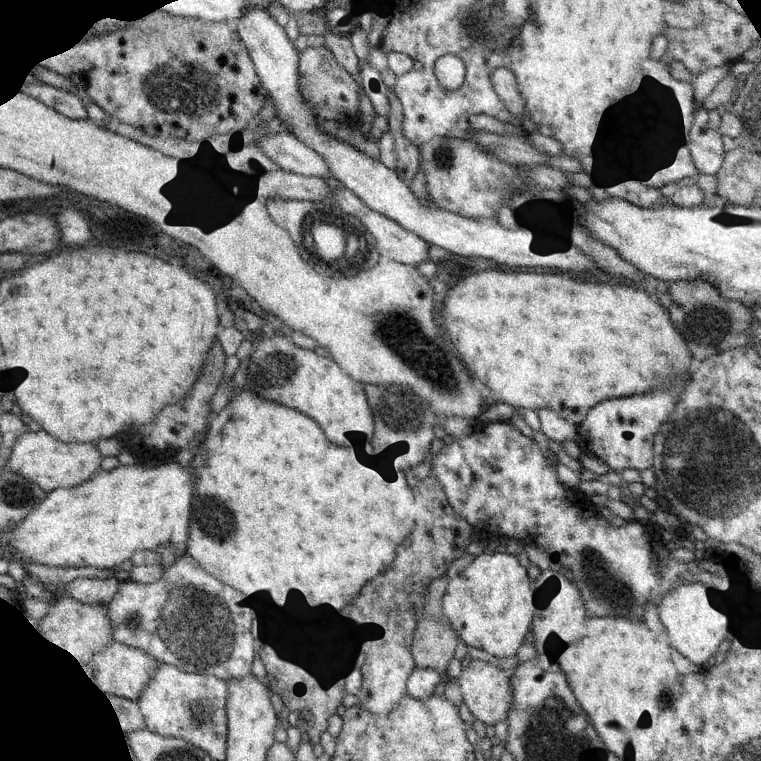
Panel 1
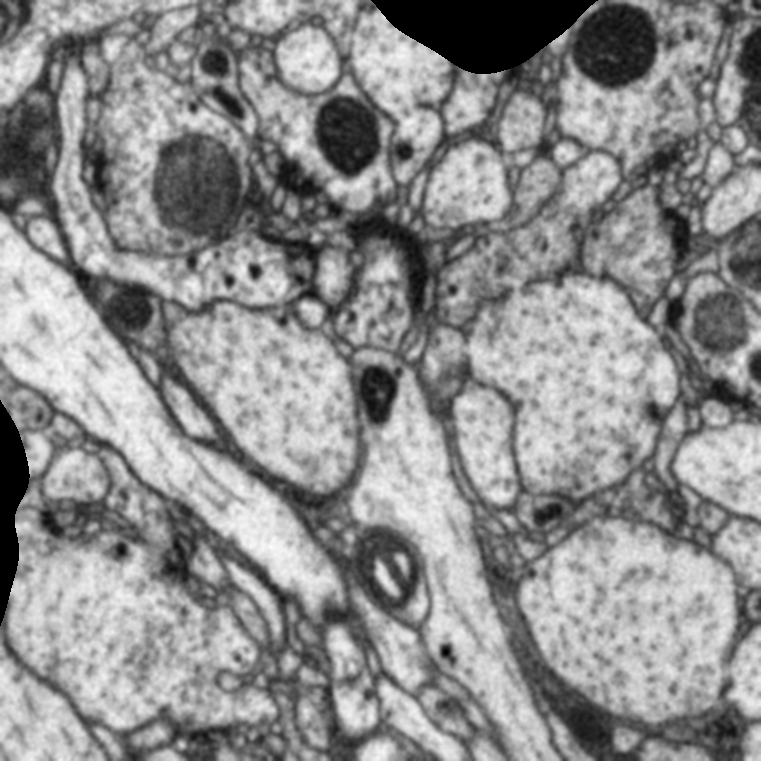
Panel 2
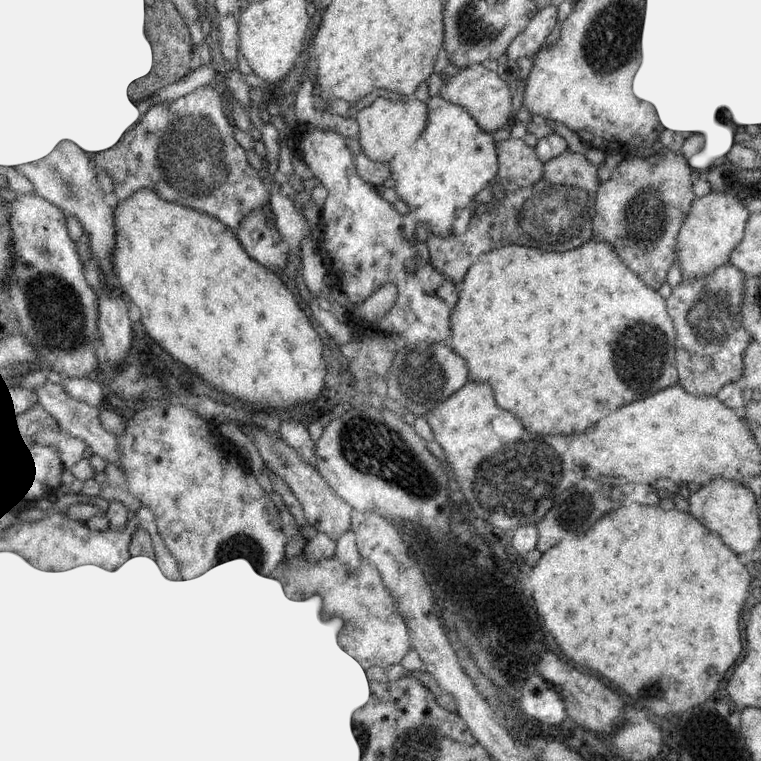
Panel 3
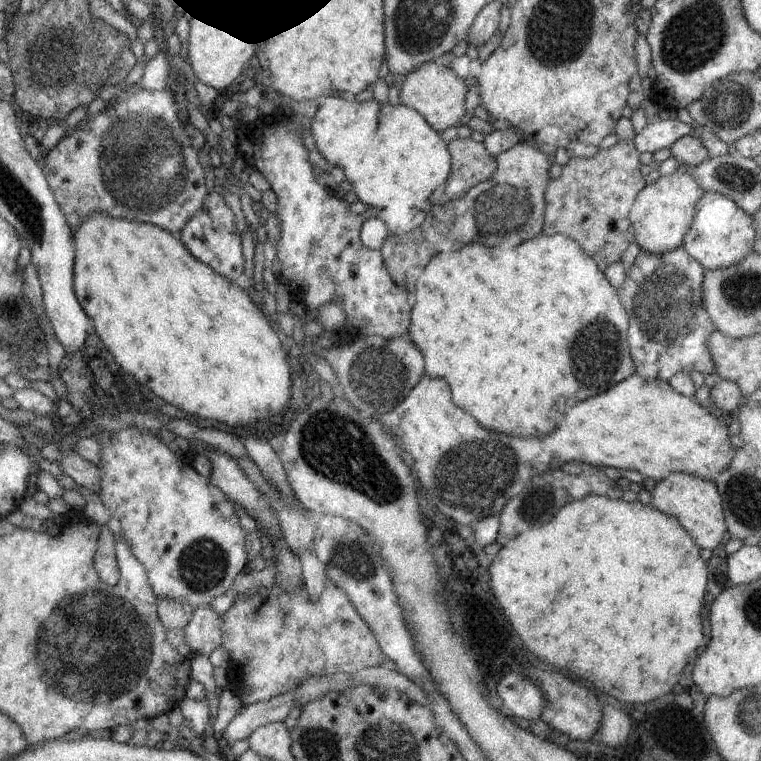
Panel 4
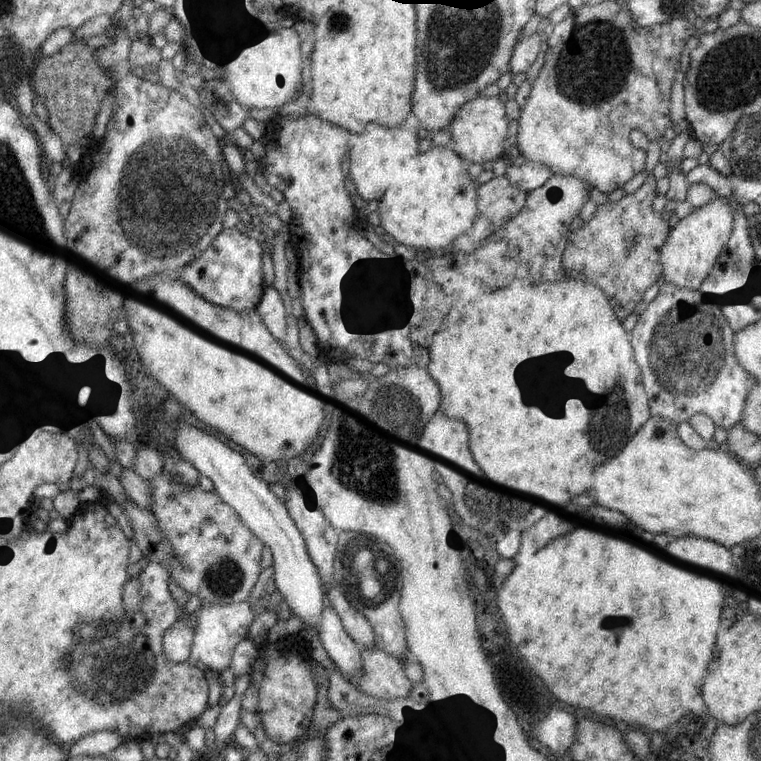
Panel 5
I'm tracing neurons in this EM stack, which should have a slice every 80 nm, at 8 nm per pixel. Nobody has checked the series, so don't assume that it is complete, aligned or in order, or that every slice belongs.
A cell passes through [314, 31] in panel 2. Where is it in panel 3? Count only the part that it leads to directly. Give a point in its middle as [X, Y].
[273, 32]

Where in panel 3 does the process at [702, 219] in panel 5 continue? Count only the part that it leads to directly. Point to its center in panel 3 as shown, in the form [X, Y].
[716, 224]

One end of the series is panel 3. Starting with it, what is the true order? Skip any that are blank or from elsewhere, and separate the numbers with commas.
3, 4, 5, 1, 2

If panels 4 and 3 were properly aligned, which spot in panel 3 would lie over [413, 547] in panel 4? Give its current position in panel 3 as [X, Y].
[451, 547]

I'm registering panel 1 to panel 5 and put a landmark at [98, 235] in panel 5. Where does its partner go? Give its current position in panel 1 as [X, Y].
[749, 397]

